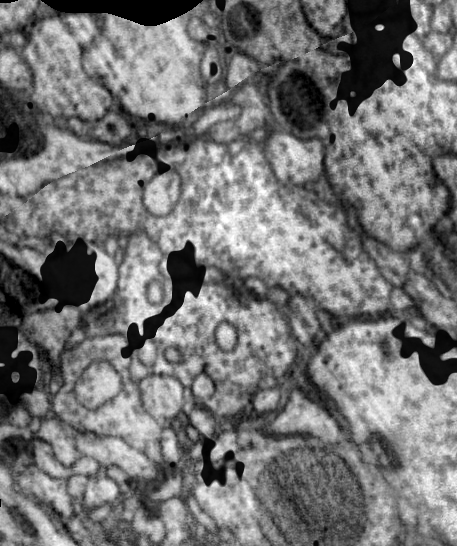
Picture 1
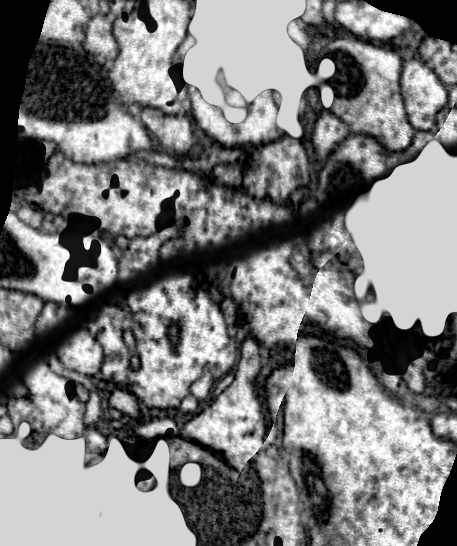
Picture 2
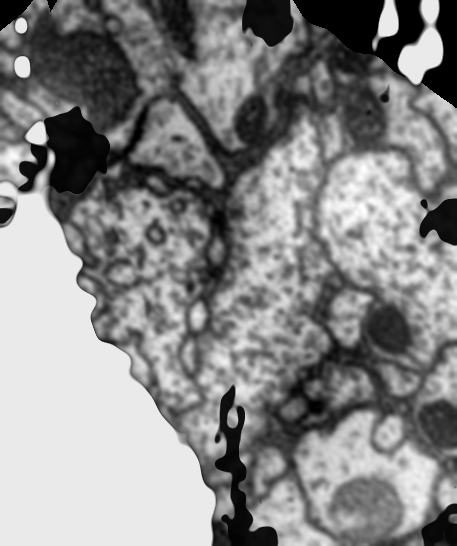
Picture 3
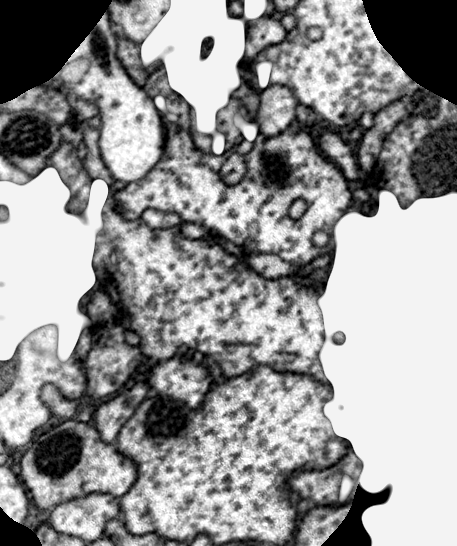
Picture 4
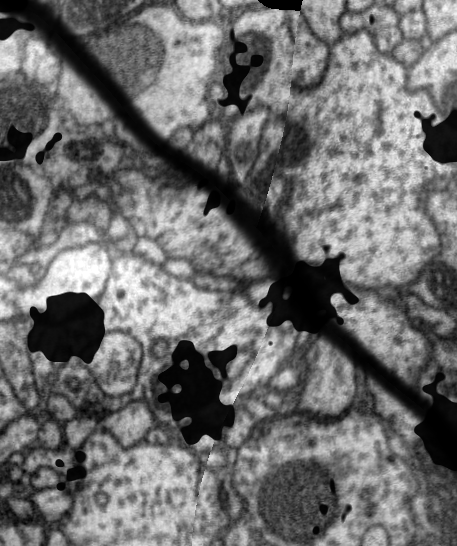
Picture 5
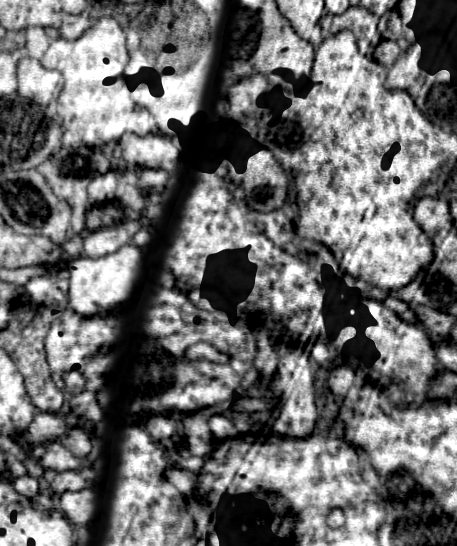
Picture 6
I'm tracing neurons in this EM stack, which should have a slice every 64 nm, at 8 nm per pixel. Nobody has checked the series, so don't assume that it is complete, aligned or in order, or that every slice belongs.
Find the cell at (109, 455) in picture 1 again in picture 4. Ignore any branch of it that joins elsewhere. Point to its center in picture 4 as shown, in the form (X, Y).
(263, 31)

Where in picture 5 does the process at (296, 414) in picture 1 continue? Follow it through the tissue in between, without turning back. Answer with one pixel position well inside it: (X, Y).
(329, 388)

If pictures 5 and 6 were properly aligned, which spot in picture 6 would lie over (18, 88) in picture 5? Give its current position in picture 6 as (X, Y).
(20, 103)

